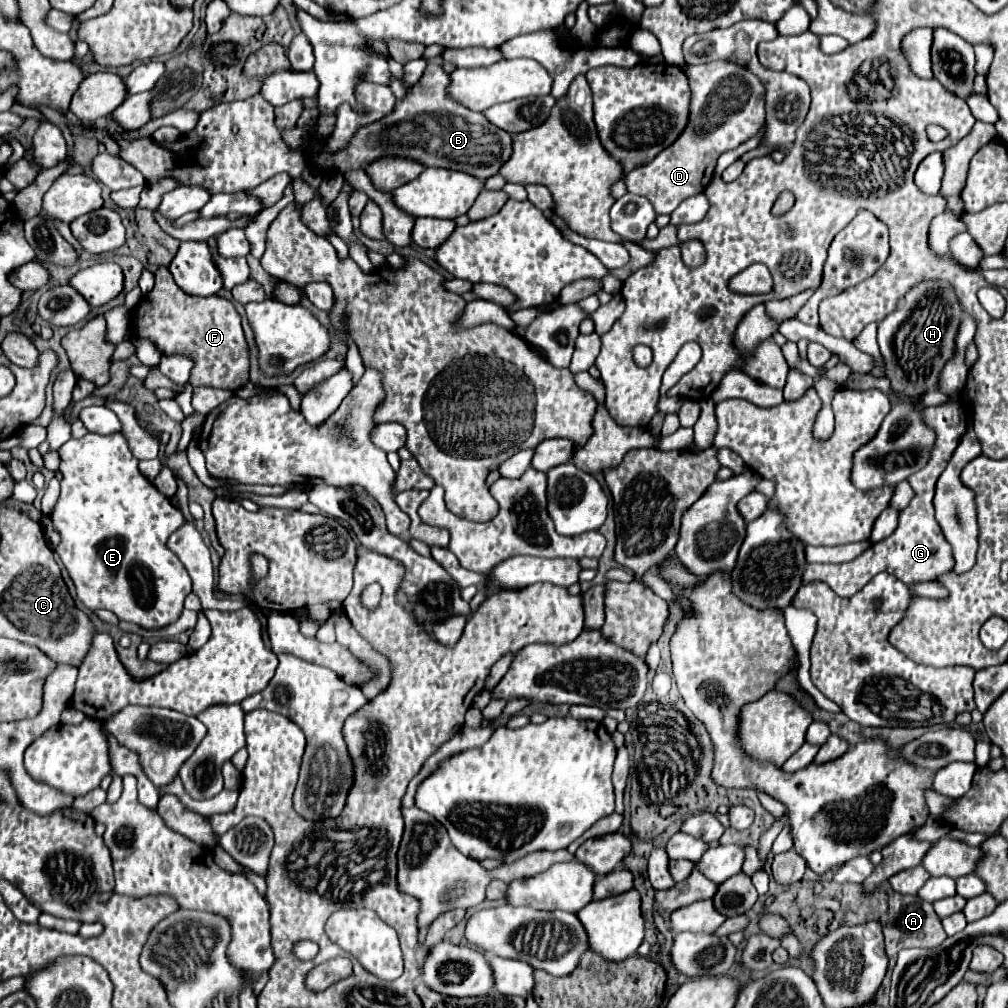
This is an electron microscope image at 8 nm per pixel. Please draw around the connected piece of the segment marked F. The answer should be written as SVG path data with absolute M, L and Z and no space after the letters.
M158 267L154 275L154 289L130 309L132 339L150 339L162 355L190 357L194 363L190 373L192 387L214 387L234 393L248 385L248 347L234 305L220 295L194 297L184 293L174 283L168 267Z

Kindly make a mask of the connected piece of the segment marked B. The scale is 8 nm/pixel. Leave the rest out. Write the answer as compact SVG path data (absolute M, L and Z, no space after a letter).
M440 56L428 60L420 81L408 87L402 99L396 99L394 111L360 127L344 149L320 153L318 165L334 173L346 173L350 169L364 169L380 157L404 157L424 167L462 171L482 181L496 175L512 153L512 135L494 127L482 113L454 103L446 95L448 75L442 71L442 65Z

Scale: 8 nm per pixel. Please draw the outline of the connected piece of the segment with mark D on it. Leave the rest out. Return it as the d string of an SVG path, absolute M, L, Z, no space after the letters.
M730 61L686 65L682 71L692 91L688 125L654 161L630 171L626 177L628 191L646 197L658 215L670 215L684 199L702 193L714 177L718 157L752 139L764 127L764 87L750 71Z

